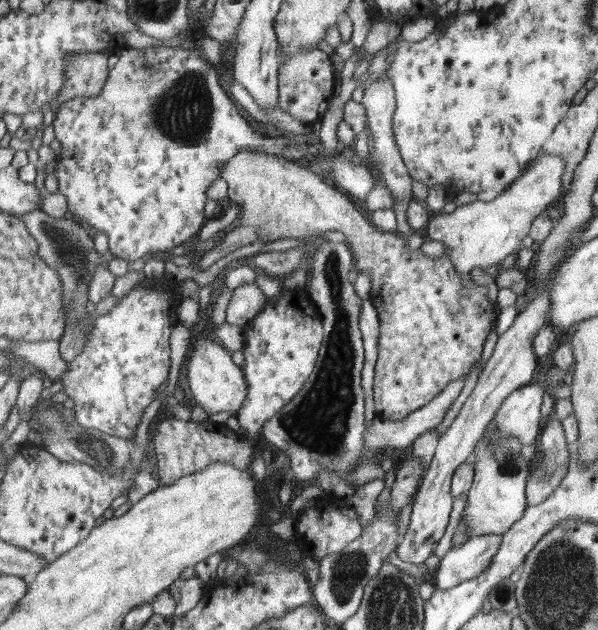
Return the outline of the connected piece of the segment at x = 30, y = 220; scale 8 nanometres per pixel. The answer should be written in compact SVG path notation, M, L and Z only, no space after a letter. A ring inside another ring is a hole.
M38 208L24 216L24 224L28 232L38 242L39 256L48 262L52 268L59 272L63 284L64 310L67 312L67 329L61 341L60 352L62 356L71 362L79 354L83 353L87 340L95 327L93 324L95 316L88 312L86 304L90 302L89 290L95 272L100 265L109 265L114 256L111 254L98 254L94 244L93 231L82 221L74 216L54 218L44 209Z

